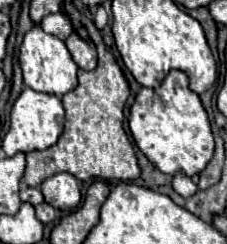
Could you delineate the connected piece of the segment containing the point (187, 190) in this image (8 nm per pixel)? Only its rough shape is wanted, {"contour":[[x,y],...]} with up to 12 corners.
{"contour":[[182,170],[174,174],[172,188],[184,198],[198,186]]}

